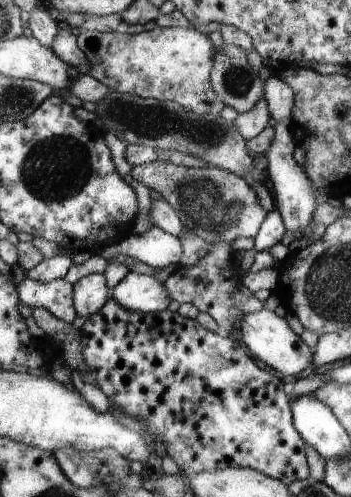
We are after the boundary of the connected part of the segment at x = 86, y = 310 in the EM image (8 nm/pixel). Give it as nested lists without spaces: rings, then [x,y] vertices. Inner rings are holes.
[[[103,274],[88,275],[73,284],[73,304],[78,316],[86,318],[98,312],[110,297]]]

